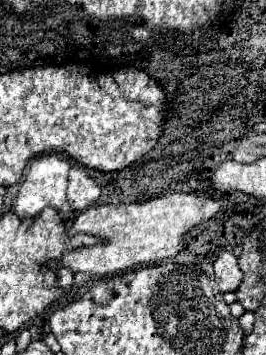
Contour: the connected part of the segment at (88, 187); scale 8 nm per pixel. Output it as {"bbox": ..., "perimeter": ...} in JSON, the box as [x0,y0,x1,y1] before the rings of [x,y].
{"bbox":[67,165,101,213],"perimeter":[[[79,165],[71,167],[67,199],[69,199],[71,211],[75,211],[75,213],[97,205],[101,199],[101,189],[95,185],[95,181]]]}

